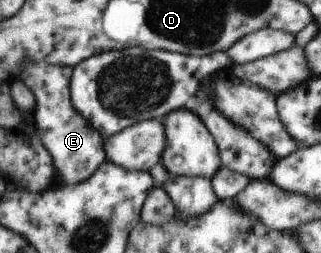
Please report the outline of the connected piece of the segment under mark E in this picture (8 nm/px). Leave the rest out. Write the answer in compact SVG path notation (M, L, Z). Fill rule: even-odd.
M35 64L25 68L17 78L35 96L32 122L41 144L53 160L57 184L60 186L77 185L89 180L107 158L103 138L71 104L69 86L72 71L70 65Z

